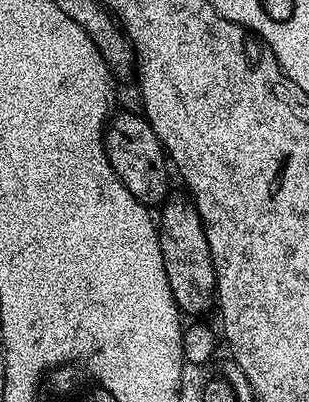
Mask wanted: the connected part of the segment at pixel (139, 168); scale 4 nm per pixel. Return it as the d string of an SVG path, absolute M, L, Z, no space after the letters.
M141 113L117 114L113 115L104 134L108 160L116 176L120 176L124 188L128 188L128 192L132 192L132 196L136 196L140 204L144 204L147 208L161 207L171 193L170 174L172 178L172 166L165 150L162 149L162 142L156 136L156 132L152 132L152 128Z

